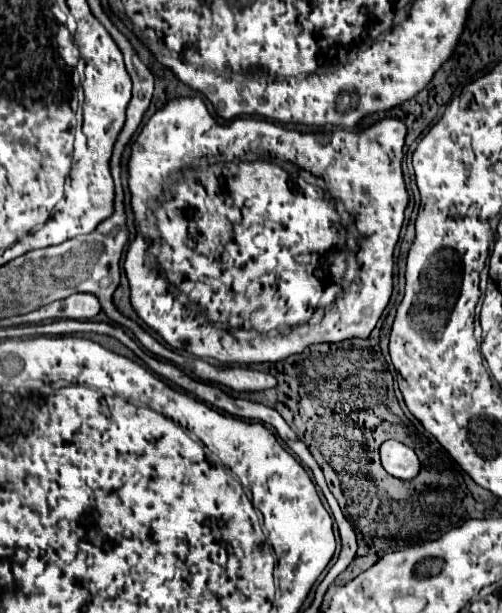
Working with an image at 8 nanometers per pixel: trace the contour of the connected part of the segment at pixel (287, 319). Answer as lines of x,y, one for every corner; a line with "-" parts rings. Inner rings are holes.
195,96
195,98
175,98
175,100
171,100
171,102
167,102
167,106
163,106
163,108
161,108
161,110
159,110
159,112
155,112
155,114
153,114
153,116
151,116
151,118
149,118
149,122
147,122
147,124
145,124
145,126
143,126
143,130
141,130
141,134
139,134
139,136
137,136
137,140
135,140
135,142
133,142
133,146
131,146
131,150
133,150
133,152
131,152
131,160
129,160
129,188
131,188
131,194
133,194
133,200
131,200
131,206
133,206
133,212
135,212
135,218
137,218
137,222
139,222
139,231
138,231
138,225
137,225
137,233
143,233
143,234
137,234
137,238
135,238
135,240
133,240
133,242
131,242
131,246
129,246
129,250
127,250
127,258
125,258
125,272
127,272
127,278
129,278
129,284
131,284
131,304
133,304
133,308
135,308
135,312
137,312
137,314
139,314
139,318
143,318
143,320
145,320
145,324
147,324
147,326
151,326
151,328
153,328
153,330
155,330
155,332
159,332
159,334
161,334
161,336
163,336
163,340
165,340
165,342
167,342
167,344
169,344
169,346
171,346
171,348
173,348
173,350
185,350
185,352
189,352
189,354
193,354
193,356
197,356
197,358
215,358
215,360
219,360
219,362
221,362
221,364
251,364
251,362
279,362
279,360
285,360
285,358
287,358
287,356
291,356
291,354
297,354
297,352
301,352
301,350
303,350
303,348
307,348
307,346
311,346
311,344
317,344
317,342
343,342
343,340
349,340
349,338
367,338
367,336
369,336
369,334
371,334
371,330
373,330
373,328
375,328
375,324
377,324
377,320
379,320
379,318
381,318
381,314
383,314
383,310
385,310
385,306
387,306
387,302
389,302
389,296
391,296
391,290
393,290
393,250
395,250
395,244
397,244
397,240
399,240
399,232
401,232
401,226
403,226
403,212
405,212
405,208
407,208
407,202
409,202
409,194
407,194
407,188
405,188
405,182
403,182
403,170
401,170
401,160
403,160
403,154
401,154
401,152
403,152
403,144
405,144
405,124
403,124
403,122
399,122
399,120
393,120
393,118
387,118
387,120
381,120
381,122
377,122
377,124
373,124
373,126
369,126
369,128
359,128
359,130
335,130
335,132
331,132
331,130
325,130
325,132
319,132
319,134
301,134
301,132
295,132
295,130
287,130
287,128
283,128
283,126
281,126
281,124
273,124
273,122
265,122
265,120
255,120
255,118
237,118
237,120
233,120
233,122
231,122
231,124
219,124
219,122
217,122
217,120
215,120
215,118
213,118
213,116
211,116
211,114
209,114
209,110
207,110
207,106
205,106
205,102
203,102
203,100
201,100
201,98
199,98
199,96
-
219,154
223,154
223,156
229,156
229,158
231,158
231,160
233,160
233,162
225,162
225,164
219,164
219,162
217,162
217,160
219,160
-
249,156
257,156
257,160
255,160
255,162
247,162
247,160
249,160
-
277,160
285,160
285,162
293,162
293,164
297,164
297,166
299,166
299,168
303,168
303,170
307,170
307,172
311,172
311,174
313,174
313,176
317,176
317,178
321,178
321,180
323,180
323,184
321,184
321,188
317,188
317,186
309,186
309,188
291,188
291,186
289,186
289,174
287,174
287,172
285,172
285,170
283,170
283,168
281,168
281,166
277,166
277,164
275,164
275,162
277,162
-
173,172
175,172
175,174
181,174
181,182
179,182
179,186
177,186
177,188
175,188
175,186
173,186
173,188
171,188
171,192
173,192
173,200
171,200
171,202
167,202
167,204
157,204
157,200
159,200
159,198
161,198
161,194
162,194
162,198
161,198
161,200
162,200
162,202
166,202
166,201
168,201
168,190
165,190
165,191
164,191
164,193
163,193
163,182
165,182
165,174
173,174
-
155,204
157,204
157,208
155,208
155,214
157,214
157,222
159,222
159,230
161,230
161,234
159,234
159,236
161,236
161,240
163,240
163,244
169,244
169,246
171,246
171,248
173,248
173,252
171,252
171,264
169,264
169,270
167,270
167,272
165,272
165,278
159,278
159,266
157,266
157,264
147,264
147,250
149,250
149,246
151,246
151,242
153,242
153,240
151,240
151,236
149,236
149,234
147,234
147,236
145,236
145,233
148,233
148,232
149,232
149,230
150,230
150,229
152,229
152,228
156,228
156,218
155,218
155,216
154,216
154,214
153,214
153,212
152,212
152,211
149,211
149,212
148,212
148,216
147,216
147,210
149,210
149,208
153,208
153,206
155,206
-
349,250
353,250
353,252
355,252
355,256
357,256
357,262
359,262
359,270
357,270
357,282
353,282
353,284
351,284
351,288
349,288
349,290
345,290
345,292
343,292
343,286
341,286
341,274
343,274
343,270
345,270
345,258
347,258
347,254
349,254
-
327,306
331,306
331,308
329,308
329,312
325,312
325,316
323,316
323,320
321,320
321,322
319,322
319,324
307,324
307,320
309,320
309,316
311,316
311,314
313,314
313,310
315,310
315,308
327,308

